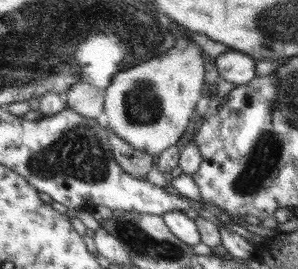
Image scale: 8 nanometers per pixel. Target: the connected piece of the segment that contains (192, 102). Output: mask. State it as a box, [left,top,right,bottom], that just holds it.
[104,39,205,156]

